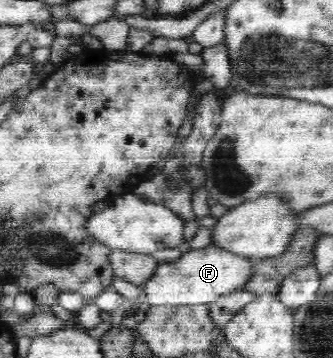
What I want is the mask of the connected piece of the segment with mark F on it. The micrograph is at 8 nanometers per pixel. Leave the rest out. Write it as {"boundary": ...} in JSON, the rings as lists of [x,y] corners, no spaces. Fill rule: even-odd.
{"boundary":[[[210,245],[187,252],[177,264],[160,264],[159,270],[142,287],[150,305],[207,305],[221,294],[244,289],[255,277],[259,264],[253,256]]]}

